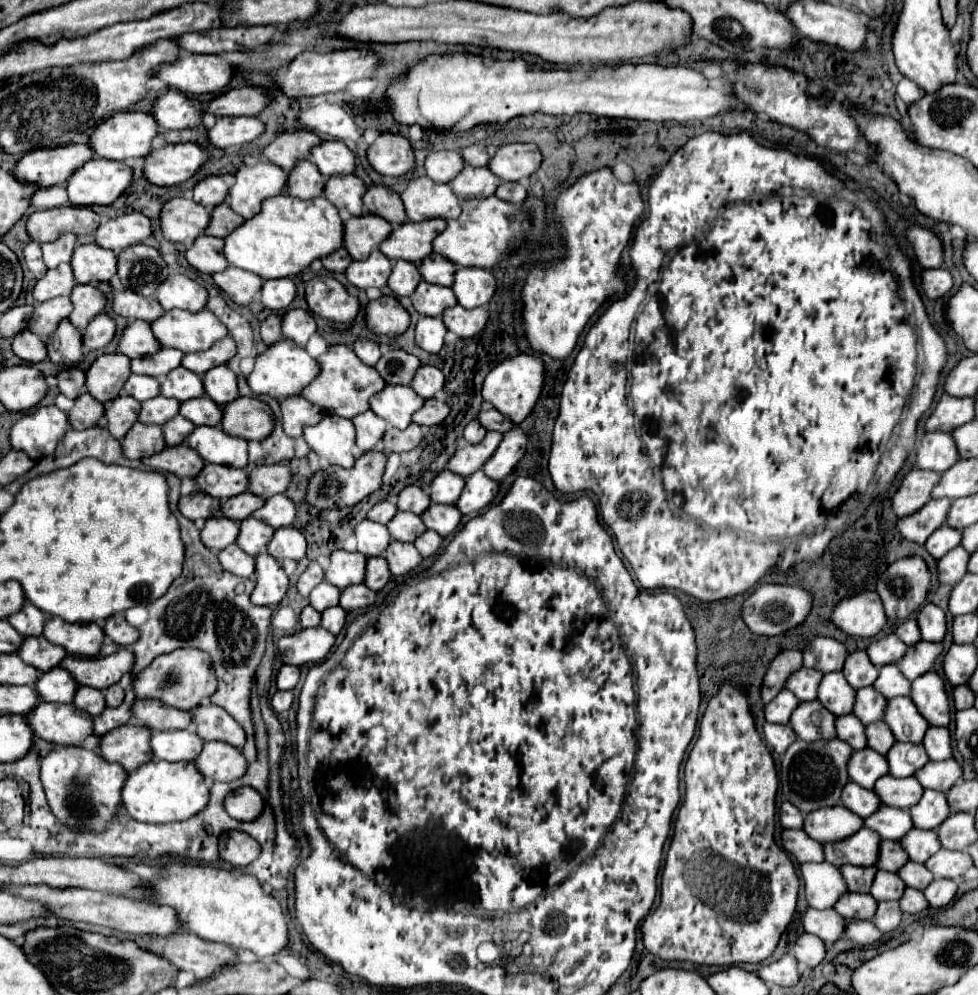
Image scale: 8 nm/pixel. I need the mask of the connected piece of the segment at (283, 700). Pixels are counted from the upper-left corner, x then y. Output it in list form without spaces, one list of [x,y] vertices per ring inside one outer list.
[[[278,690],[278,692],[274,692],[272,698],[270,698],[270,706],[272,706],[274,712],[284,712],[284,710],[288,710],[288,708],[292,706],[292,700],[294,700],[292,692],[282,692],[282,690]]]

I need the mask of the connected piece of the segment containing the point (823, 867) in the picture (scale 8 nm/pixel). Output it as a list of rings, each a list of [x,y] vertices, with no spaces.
[[[828,862],[802,864],[800,874],[804,880],[806,902],[812,908],[832,908],[836,900],[846,892],[846,884],[840,870]]]

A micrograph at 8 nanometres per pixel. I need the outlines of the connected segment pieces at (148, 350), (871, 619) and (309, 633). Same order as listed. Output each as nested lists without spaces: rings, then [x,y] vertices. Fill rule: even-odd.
[[[134,320],[122,330],[118,352],[126,354],[128,358],[142,358],[142,356],[154,354],[158,348],[160,348],[160,344],[154,338],[148,322]]]
[[[860,592],[842,598],[832,610],[832,624],[850,636],[872,638],[886,624],[886,614],[876,592]]]
[[[322,626],[304,628],[290,636],[282,636],[278,640],[278,652],[284,664],[314,664],[322,662],[330,648],[334,646],[336,636],[326,632]]]

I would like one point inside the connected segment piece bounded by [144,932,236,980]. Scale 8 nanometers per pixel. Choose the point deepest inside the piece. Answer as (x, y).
(188, 952)

